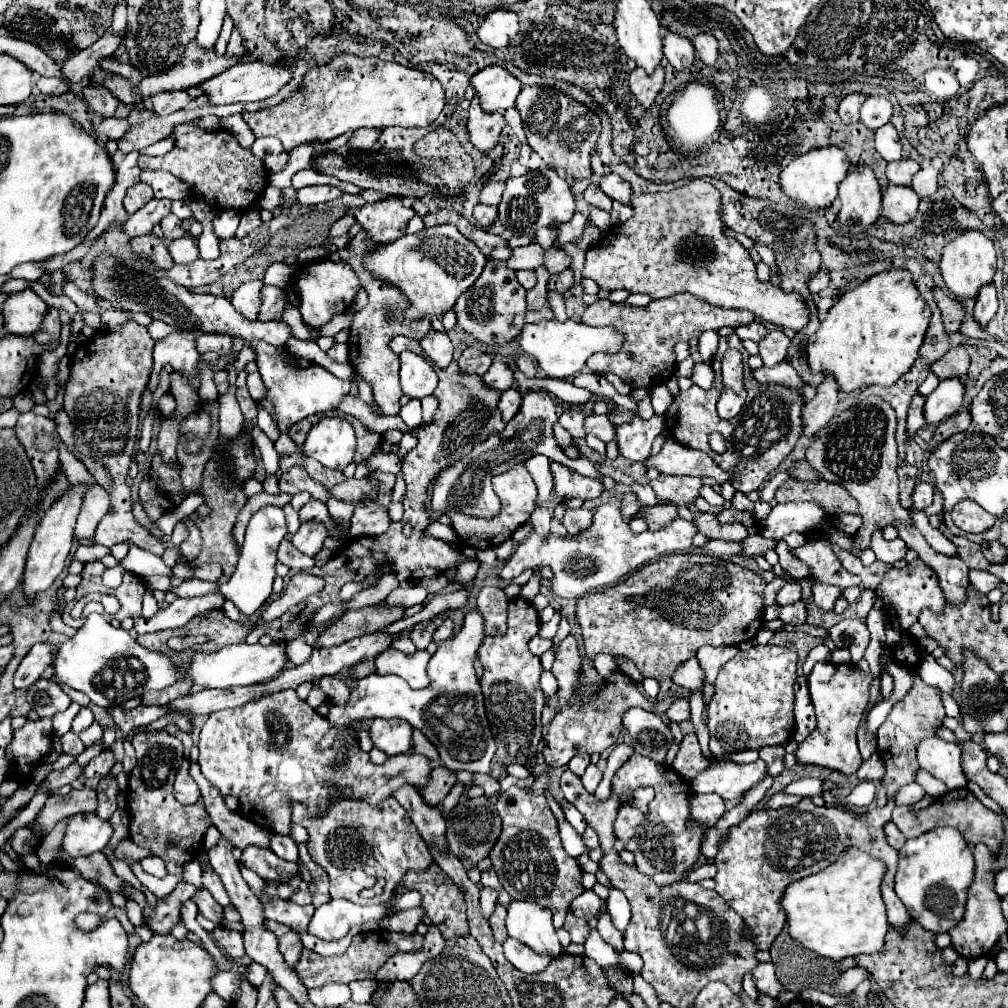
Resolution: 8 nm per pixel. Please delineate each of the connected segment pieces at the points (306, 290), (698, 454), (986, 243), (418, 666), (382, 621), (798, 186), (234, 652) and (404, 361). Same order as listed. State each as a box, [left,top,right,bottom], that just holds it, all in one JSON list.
[[296,260,360,326],[646,438,734,484],[938,230,996,298],[376,648,430,688],[316,606,404,646],[780,146,850,208],[186,642,288,688],[400,350,438,400]]

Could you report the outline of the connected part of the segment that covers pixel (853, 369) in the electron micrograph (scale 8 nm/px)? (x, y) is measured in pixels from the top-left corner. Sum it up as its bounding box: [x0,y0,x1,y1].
[808,268,930,392]

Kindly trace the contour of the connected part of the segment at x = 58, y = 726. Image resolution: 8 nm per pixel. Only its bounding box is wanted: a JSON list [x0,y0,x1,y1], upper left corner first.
[52,702,80,736]

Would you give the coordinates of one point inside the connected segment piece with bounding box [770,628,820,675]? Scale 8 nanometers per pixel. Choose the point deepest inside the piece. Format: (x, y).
(802, 643)

